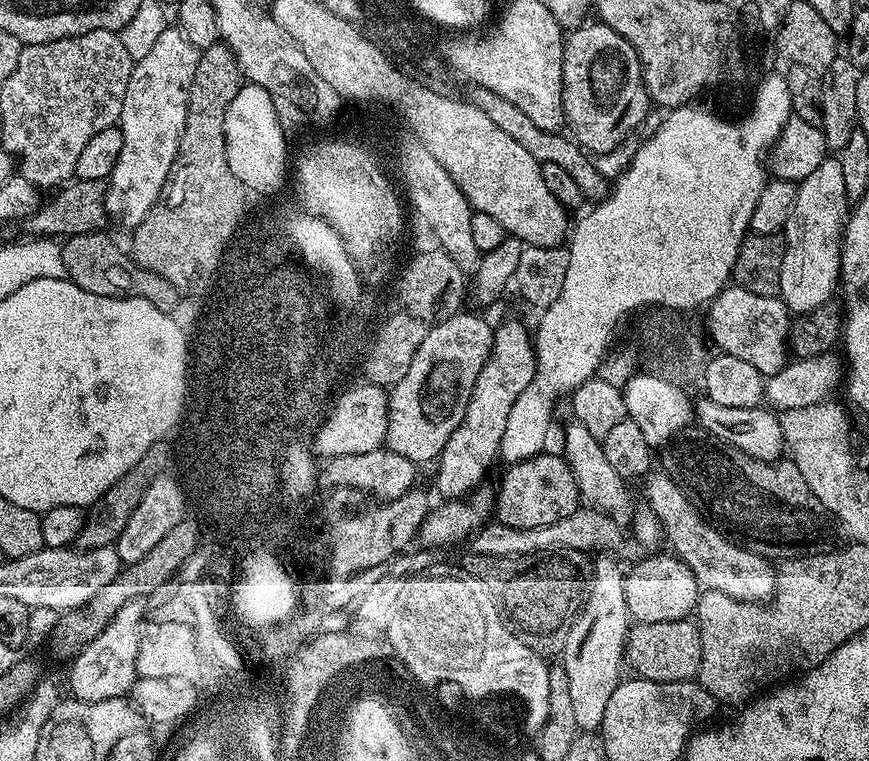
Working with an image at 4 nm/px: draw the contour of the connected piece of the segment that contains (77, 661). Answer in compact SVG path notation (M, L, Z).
M144 600L126 602L114 614L114 618L107 624L92 642L87 644L77 656L72 657L68 672L68 688L73 697L86 702L102 702L110 698L124 698L131 693L132 685L136 683L138 675L138 648L142 637L140 631L140 615L146 606Z

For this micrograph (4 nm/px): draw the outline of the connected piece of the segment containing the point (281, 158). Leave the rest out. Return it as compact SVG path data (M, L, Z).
M245 82L238 94L234 94L224 118L224 142L228 145L228 152L232 152L231 161L242 166L244 180L248 180L248 184L256 184L256 188L276 188L280 168L290 166L290 142L280 133L280 128L274 126L272 106L275 102L262 86Z

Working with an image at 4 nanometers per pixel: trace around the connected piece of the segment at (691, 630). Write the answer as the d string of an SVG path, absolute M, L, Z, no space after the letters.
M693 619L674 622L635 623L628 633L625 657L641 679L666 681L693 680L700 672L702 644L699 625Z

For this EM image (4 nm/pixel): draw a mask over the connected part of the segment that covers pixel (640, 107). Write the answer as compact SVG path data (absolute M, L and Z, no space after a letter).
M584 22L567 33L564 41L564 111L577 144L592 154L614 150L627 141L632 131L647 121L650 113L648 90L634 46L618 30L599 22Z

